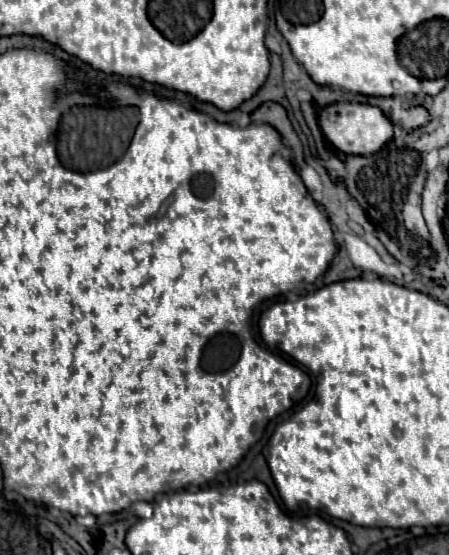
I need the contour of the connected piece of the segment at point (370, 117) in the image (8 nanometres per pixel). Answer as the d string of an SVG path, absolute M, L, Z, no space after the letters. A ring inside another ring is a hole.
M337 101L333 105L327 105L319 113L319 125L321 125L327 141L337 151L353 153L353 155L373 155L393 137L391 119L379 107L373 107L369 103Z

